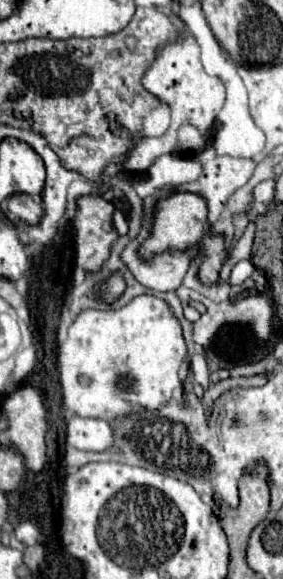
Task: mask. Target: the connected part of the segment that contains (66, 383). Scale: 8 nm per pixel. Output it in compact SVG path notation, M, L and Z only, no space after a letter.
M135 296L127 306L119 308L119 310L95 310L95 308L89 308L89 310L83 310L75 322L69 326L67 330L67 340L61 344L59 348L59 376L61 376L61 390L63 390L63 404L65 408L75 414L75 416L87 416L87 418L101 418L101 420L117 420L117 418L127 418L131 416L133 412L141 412L141 410L161 410L175 394L177 388L183 386L181 378L179 378L179 370L183 368L183 362L185 362L185 356L187 356L187 344L185 344L185 338L183 338L183 328L181 328L181 322L177 320L177 316L173 314L173 308L161 300L161 298L155 298L155 296Z

